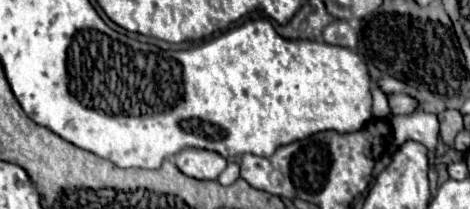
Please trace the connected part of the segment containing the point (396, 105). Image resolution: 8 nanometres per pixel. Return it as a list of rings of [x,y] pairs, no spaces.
[[[390,94],[388,102],[390,102],[390,108],[394,114],[412,114],[418,108],[416,100],[406,94]]]

